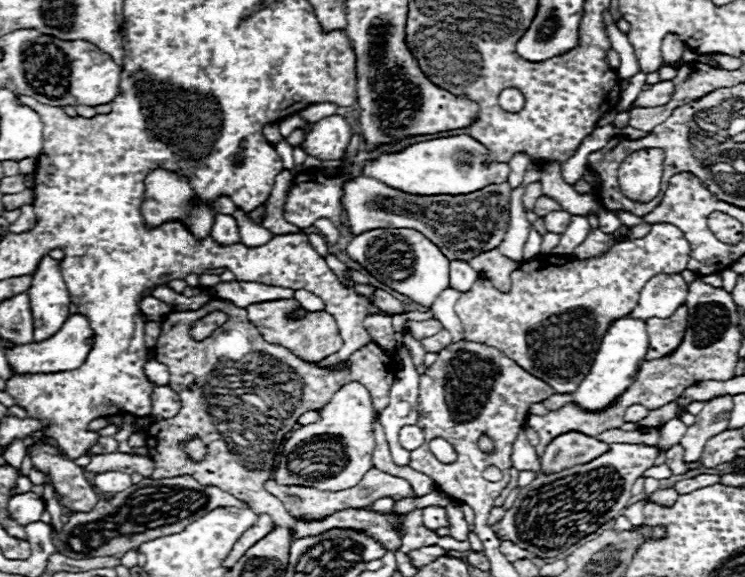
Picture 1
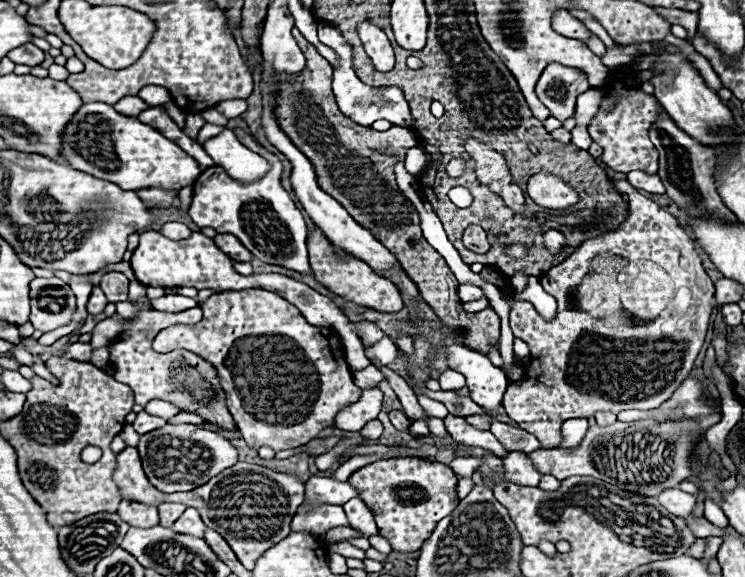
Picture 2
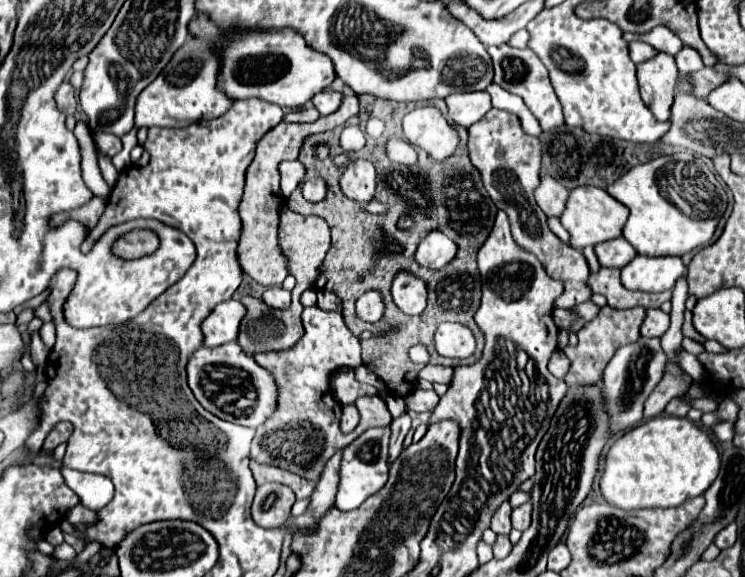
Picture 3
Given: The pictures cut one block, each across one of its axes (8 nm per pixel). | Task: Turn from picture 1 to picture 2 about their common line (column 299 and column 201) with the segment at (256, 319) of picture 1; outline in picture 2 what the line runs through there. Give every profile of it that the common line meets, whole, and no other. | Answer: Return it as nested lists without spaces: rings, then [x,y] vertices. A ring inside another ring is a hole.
[[[238,290],[218,292],[200,304],[204,318],[198,324],[176,324],[164,328],[154,338],[156,352],[170,348],[186,348],[204,360],[210,360],[220,374],[226,392],[228,408],[240,424],[240,434],[248,448],[270,446],[274,452],[310,442],[324,426],[334,424],[334,416],[352,402],[358,402],[362,390],[354,384],[352,372],[344,360],[342,344],[330,328],[318,328],[304,320],[300,310],[288,300],[268,290]]]

